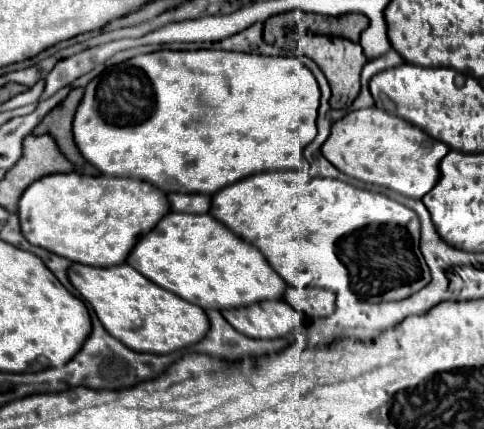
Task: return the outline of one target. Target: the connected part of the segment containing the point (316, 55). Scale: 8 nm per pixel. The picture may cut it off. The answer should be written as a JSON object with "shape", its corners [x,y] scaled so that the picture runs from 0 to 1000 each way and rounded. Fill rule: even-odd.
{"shape":[[[626,82],[618,86],[618,114],[626,119],[626,128],[634,128],[638,138],[647,138],[659,161],[667,166],[667,175],[680,189],[684,203],[684,249],[688,254],[717,254],[725,249],[729,231],[742,217],[742,170],[746,156],[758,147],[758,133],[746,114],[746,105],[709,91],[709,86],[688,86],[688,82]]]}

